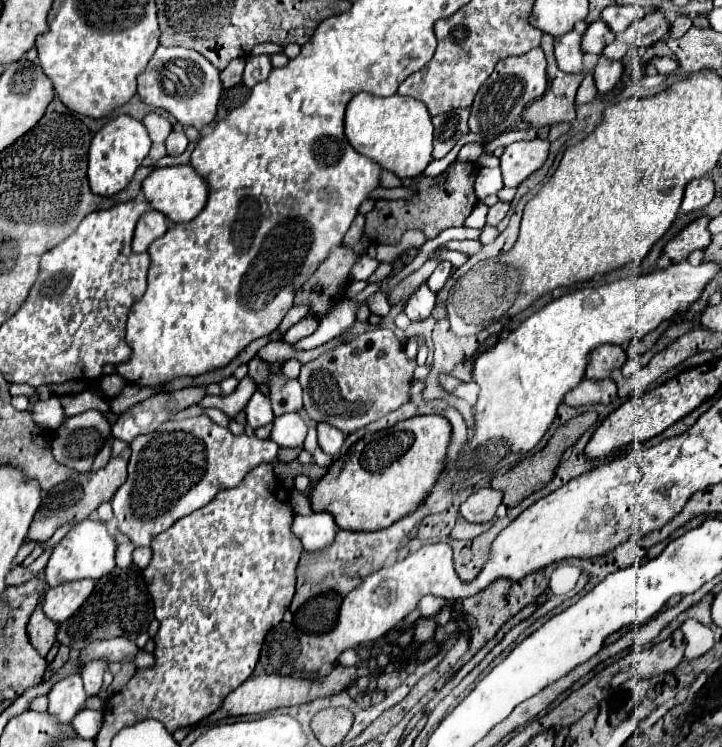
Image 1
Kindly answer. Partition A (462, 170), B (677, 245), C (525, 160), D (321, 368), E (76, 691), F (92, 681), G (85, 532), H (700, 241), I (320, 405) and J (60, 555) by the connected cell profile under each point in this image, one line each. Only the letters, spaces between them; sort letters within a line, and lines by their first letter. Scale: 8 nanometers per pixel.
A
B H
C
D I
E
F
G J

